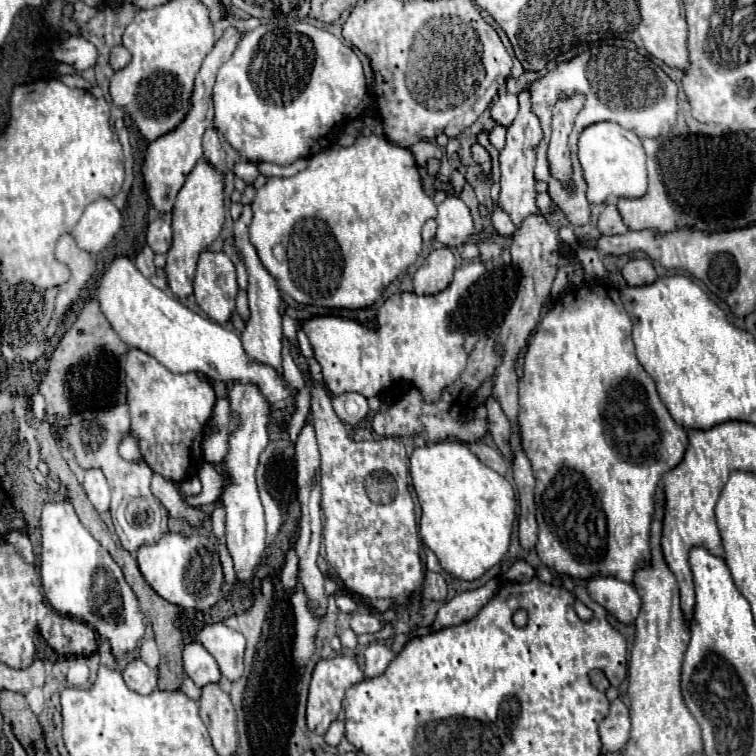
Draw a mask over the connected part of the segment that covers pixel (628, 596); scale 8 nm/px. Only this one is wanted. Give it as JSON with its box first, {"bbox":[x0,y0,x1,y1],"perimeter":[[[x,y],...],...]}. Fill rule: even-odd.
{"bbox":[588,576,640,622],"perimeter":[[[592,576],[588,580],[588,594],[592,600],[602,604],[620,622],[634,622],[640,610],[640,596],[628,582],[610,576]]]}

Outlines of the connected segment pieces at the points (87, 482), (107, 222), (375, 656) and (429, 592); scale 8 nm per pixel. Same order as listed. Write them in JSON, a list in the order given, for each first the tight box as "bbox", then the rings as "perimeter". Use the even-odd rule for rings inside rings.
[{"bbox":[84,468,110,514],"perimeter":[[[98,468],[86,470],[86,478],[84,478],[84,490],[88,494],[88,500],[92,502],[92,506],[102,514],[110,508],[110,488],[106,484],[104,474]]]},{"bbox":[70,200,120,254],"perimeter":[[[96,200],[84,210],[80,222],[70,234],[80,250],[88,254],[98,254],[118,232],[120,220],[120,212],[112,204],[112,200]]]},{"bbox":[364,642,394,678],"perimeter":[[[372,642],[368,644],[366,648],[366,668],[364,668],[364,676],[366,678],[372,678],[380,672],[384,672],[384,668],[392,662],[394,658],[394,652],[384,646],[382,642]]]},{"bbox":[424,570,446,600],"perimeter":[[[426,570],[426,578],[424,578],[424,598],[430,600],[446,600],[446,580],[442,574],[430,572]]]}]

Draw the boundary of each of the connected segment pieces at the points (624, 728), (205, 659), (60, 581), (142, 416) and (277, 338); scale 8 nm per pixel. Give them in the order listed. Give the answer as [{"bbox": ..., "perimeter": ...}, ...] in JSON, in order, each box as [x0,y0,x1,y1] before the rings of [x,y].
[{"bbox":[600,698,630,752],"perimeter":[[[616,698],[610,704],[610,714],[600,724],[600,738],[602,738],[602,752],[620,750],[630,736],[630,720],[626,704]]]},{"bbox":[184,642,220,688],"perimeter":[[[192,642],[186,646],[184,670],[194,680],[194,684],[200,688],[204,688],[206,684],[218,684],[220,682],[218,664],[200,642]]]},{"bbox":[42,500,146,660],"perimeter":[[[56,500],[56,502],[46,502],[42,510],[42,584],[44,584],[44,594],[52,608],[60,614],[68,614],[72,618],[78,618],[86,622],[98,638],[106,640],[110,644],[112,656],[118,660],[126,656],[128,652],[138,648],[138,642],[144,638],[146,624],[144,616],[138,608],[138,598],[124,580],[122,570],[118,564],[110,558],[110,554],[88,534],[88,530],[80,524],[72,504],[68,500]]]},{"bbox":[126,348,216,484],"perimeter":[[[130,348],[126,358],[126,388],[132,418],[130,432],[138,440],[144,462],[152,468],[152,472],[174,484],[182,484],[196,476],[204,464],[204,428],[216,402],[212,384],[196,372],[174,374],[154,356],[138,348]]]},{"bbox":[234,206,282,372],"perimeter":[[[244,206],[244,212],[238,220],[234,220],[234,248],[242,256],[248,272],[248,300],[250,300],[250,318],[246,320],[246,328],[242,332],[242,346],[252,362],[274,366],[276,372],[282,370],[282,316],[278,312],[280,308],[280,290],[276,280],[270,276],[270,272],[264,268],[264,264],[258,258],[256,248],[252,246],[248,238],[248,226],[252,220],[250,206]]]}]

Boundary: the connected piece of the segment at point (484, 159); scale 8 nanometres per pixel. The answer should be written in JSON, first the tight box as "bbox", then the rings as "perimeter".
{"bbox":[472,144,490,172],"perimeter":[[[474,144],[472,146],[472,156],[474,156],[474,160],[484,168],[484,172],[488,172],[490,170],[490,156],[488,156],[488,152],[480,146],[480,144]]]}

